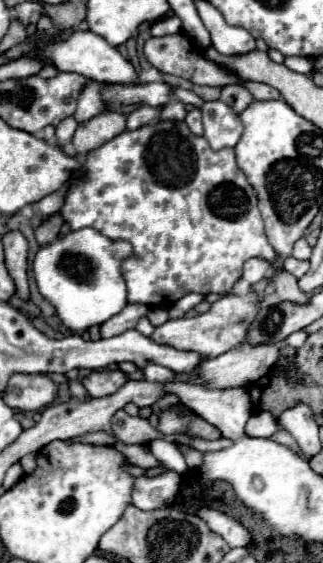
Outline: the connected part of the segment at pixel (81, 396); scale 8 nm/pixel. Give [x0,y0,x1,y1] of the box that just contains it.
[66,369,91,402]

